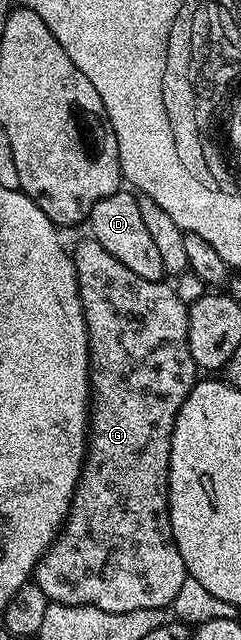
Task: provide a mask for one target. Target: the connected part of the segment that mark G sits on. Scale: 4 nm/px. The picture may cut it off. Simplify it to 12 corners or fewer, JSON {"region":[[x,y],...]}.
{"region":[[73,247],[91,354],[87,457],[33,581],[167,609],[188,304]]}

